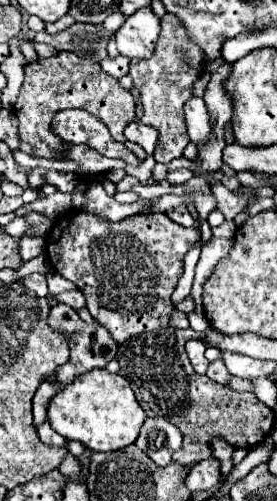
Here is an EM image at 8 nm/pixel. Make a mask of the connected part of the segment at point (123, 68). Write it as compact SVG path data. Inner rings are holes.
M121 55L117 59L107 57L103 61L100 61L99 64L105 73L113 75L115 79L121 79L121 77L125 77L129 73L129 59L121 57Z

